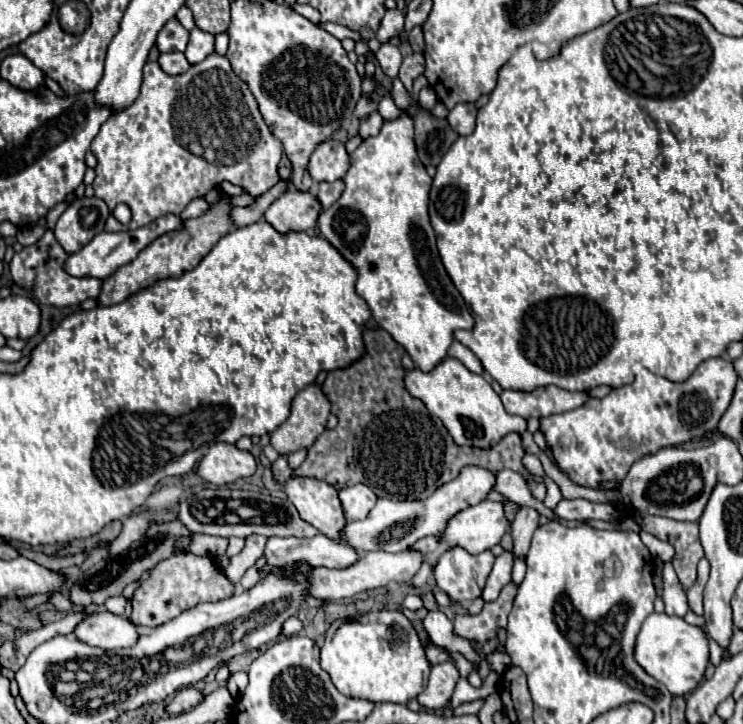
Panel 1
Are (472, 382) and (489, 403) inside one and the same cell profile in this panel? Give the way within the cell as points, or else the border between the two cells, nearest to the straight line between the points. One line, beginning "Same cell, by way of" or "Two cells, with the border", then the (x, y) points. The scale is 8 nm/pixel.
Same cell, by way of (479, 391)

